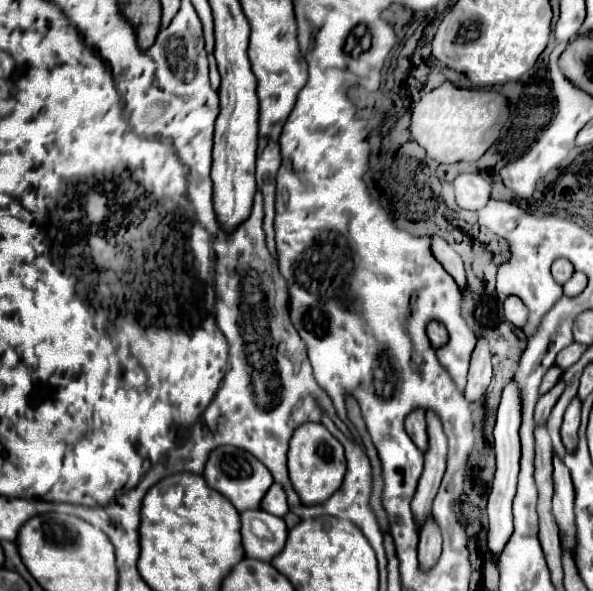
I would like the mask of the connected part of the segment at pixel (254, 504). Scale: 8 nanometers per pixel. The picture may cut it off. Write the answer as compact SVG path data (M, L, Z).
M221 445L221 447L217 447L209 453L203 477L205 477L207 485L211 489L219 491L221 495L225 495L237 511L257 509L265 491L273 483L273 477L269 473L269 469L259 459L255 459L251 453L247 453L243 449L237 449L237 447L231 447L231 445Z

